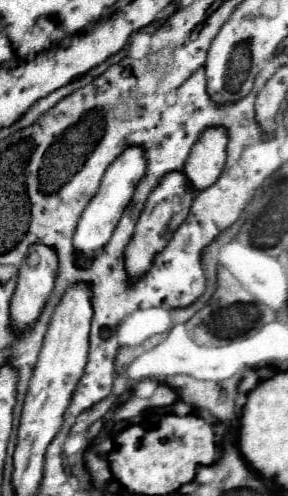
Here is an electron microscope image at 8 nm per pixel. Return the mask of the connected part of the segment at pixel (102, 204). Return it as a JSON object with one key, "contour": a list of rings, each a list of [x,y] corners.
{"contour":[[[132,146],[132,148],[126,148],[110,166],[108,170],[104,172],[104,178],[100,182],[100,188],[96,192],[96,196],[88,202],[88,206],[84,208],[82,216],[80,216],[80,222],[78,222],[78,228],[76,228],[76,234],[74,234],[74,248],[82,252],[82,258],[78,260],[78,264],[84,264],[86,260],[90,260],[96,252],[100,252],[104,248],[104,244],[110,240],[124,208],[130,204],[132,200],[132,194],[134,194],[134,188],[136,184],[140,182],[140,178],[144,176],[146,172],[146,166],[148,166],[148,160],[144,156],[144,148],[140,146]]]}

